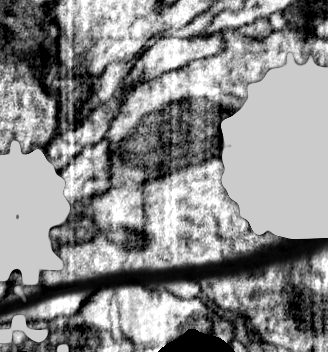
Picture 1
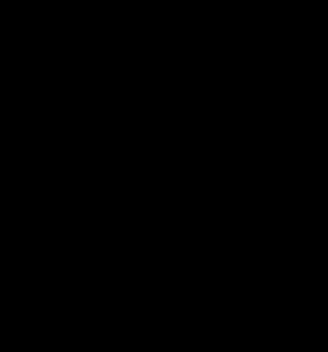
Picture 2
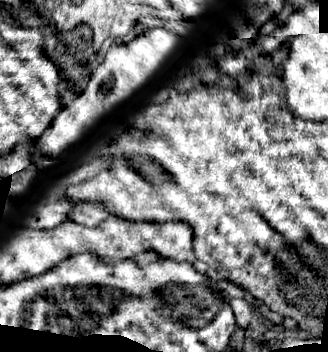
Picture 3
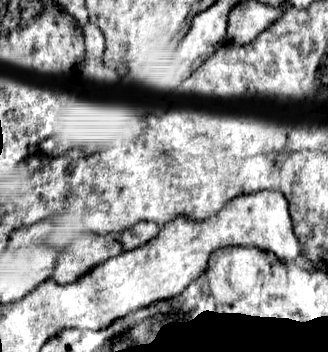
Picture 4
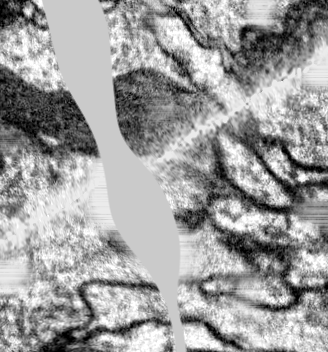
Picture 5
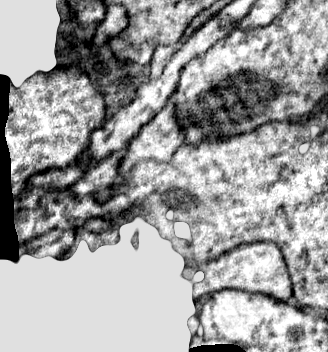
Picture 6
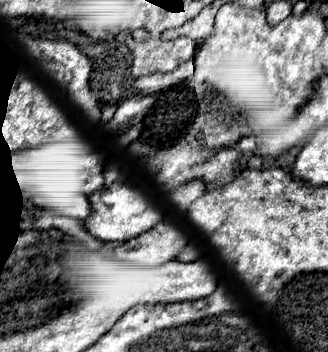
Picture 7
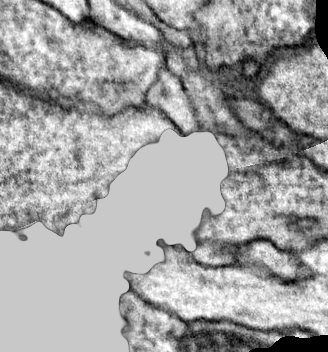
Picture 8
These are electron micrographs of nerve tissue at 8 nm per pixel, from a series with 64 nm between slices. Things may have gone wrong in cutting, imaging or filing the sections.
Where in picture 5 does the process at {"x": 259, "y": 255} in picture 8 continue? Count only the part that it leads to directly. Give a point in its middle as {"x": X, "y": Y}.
{"x": 266, "y": 286}

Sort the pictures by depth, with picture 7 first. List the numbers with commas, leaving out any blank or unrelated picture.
7, 3, 5, 1, 6, 4, 8

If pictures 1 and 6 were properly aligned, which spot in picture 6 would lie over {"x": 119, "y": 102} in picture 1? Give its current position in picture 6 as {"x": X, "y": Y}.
{"x": 169, "y": 78}

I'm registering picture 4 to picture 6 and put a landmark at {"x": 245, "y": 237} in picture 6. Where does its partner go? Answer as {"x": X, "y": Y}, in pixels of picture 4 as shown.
{"x": 243, "y": 191}

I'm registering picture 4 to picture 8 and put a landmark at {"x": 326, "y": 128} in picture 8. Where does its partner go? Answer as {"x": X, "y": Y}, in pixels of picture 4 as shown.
{"x": 26, "y": 137}

